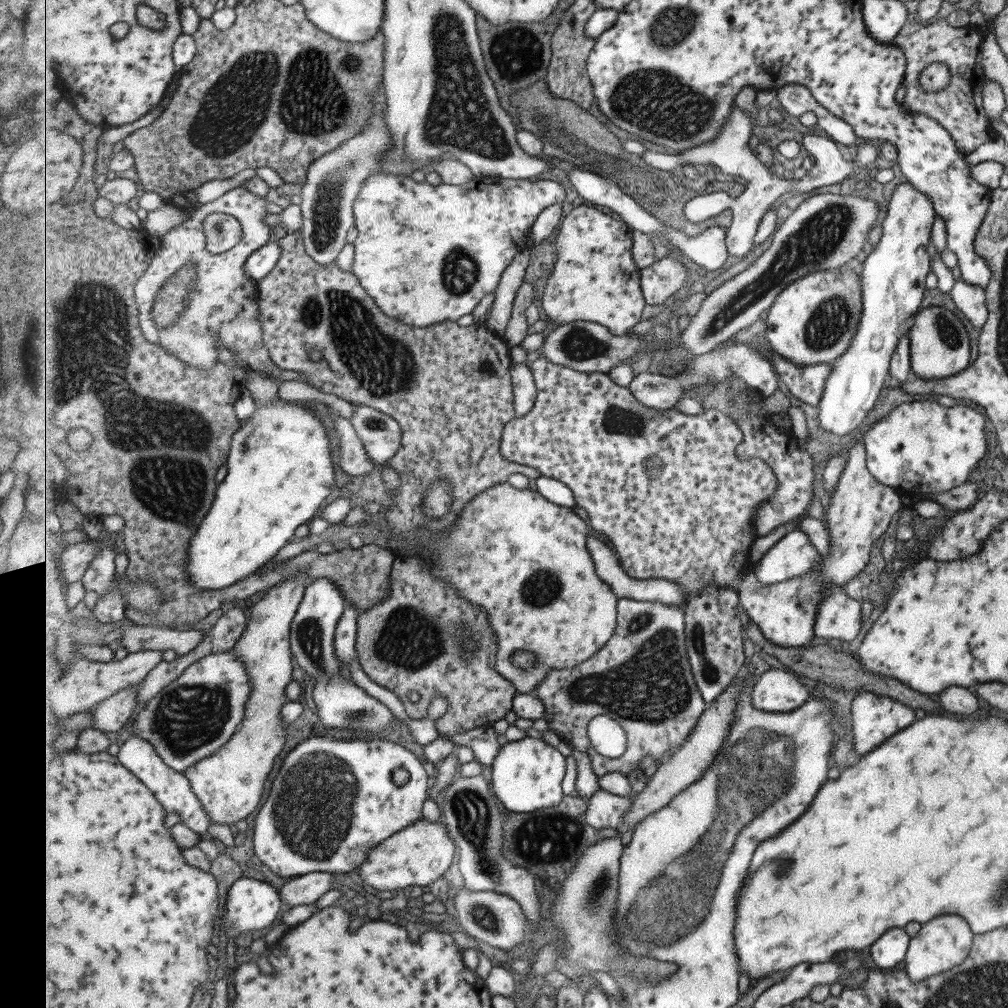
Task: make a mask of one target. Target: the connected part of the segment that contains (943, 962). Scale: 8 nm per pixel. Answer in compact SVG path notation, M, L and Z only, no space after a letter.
M943 914L920 925L913 938L908 940L903 957L903 968L911 982L935 976L957 966L970 951L974 934L963 917Z

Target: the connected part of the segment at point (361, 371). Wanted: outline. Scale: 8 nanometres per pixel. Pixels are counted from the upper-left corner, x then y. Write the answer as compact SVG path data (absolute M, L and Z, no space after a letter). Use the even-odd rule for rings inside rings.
M302 231L295 232L295 234L287 233L286 236L278 240L281 247L281 258L278 260L276 267L263 279L258 282L258 286L261 288L261 322L263 329L264 344L269 352L271 360L274 364L285 370L293 370L305 374L310 382L320 392L327 394L335 394L337 397L346 400L351 404L364 404L365 406L371 406L395 417L395 420L399 422L403 429L402 436L402 448L398 450L398 453L385 464L381 464L379 468L382 470L384 467L391 467L400 477L402 487L399 488L399 493L395 495L389 495L392 500L391 506L386 511L386 528L389 528L390 538L389 541L394 538L394 534L401 531L416 531L417 529L426 529L434 531L446 531L450 529L450 526L458 519L458 516L462 513L462 510L478 497L482 492L494 488L498 484L503 484L510 479L510 476L515 473L523 473L529 475L531 478L538 479L542 475L542 471L533 468L532 466L525 466L518 462L511 462L507 457L504 457L502 453L502 436L506 426L516 418L516 410L514 403L514 383L512 382L512 374L510 370L514 368L515 363L510 357L510 347L502 336L493 331L485 323L475 322L467 327L459 326L456 321L445 321L442 324L429 327L415 327L406 325L401 319L393 318L391 315L385 314L377 302L369 296L366 292L366 288L361 284L359 277L351 271L344 271L338 261L332 262L330 265L319 264L306 250L305 243L302 236ZM438 480L450 480L453 485L451 508L449 512L438 519L433 520L431 517L426 517L424 513L424 496L426 492L430 490L430 486Z

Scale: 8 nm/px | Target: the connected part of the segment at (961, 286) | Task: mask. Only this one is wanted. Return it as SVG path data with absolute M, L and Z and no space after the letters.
M962 280L953 283L951 300L955 308L969 320L973 326L981 327L987 318L984 289Z

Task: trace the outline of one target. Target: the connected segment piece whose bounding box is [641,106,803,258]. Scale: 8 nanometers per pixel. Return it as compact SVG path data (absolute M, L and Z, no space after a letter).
M733 106L729 118L719 131L718 137L709 142L697 145L689 150L679 152L677 155L667 155L659 152L645 151L641 155L642 165L657 170L674 170L684 168L685 164L694 164L694 167L701 169L702 165L710 164L717 170L723 172L724 177L745 179L748 181L748 188L742 196L734 198L732 204L733 220L727 229L726 246L729 255L747 256L756 245L756 236L763 217L771 210L771 206L787 192L792 194L803 193L801 181L793 180L788 175L782 177L771 174L765 164L755 156L749 140L753 134L752 116L742 108Z

